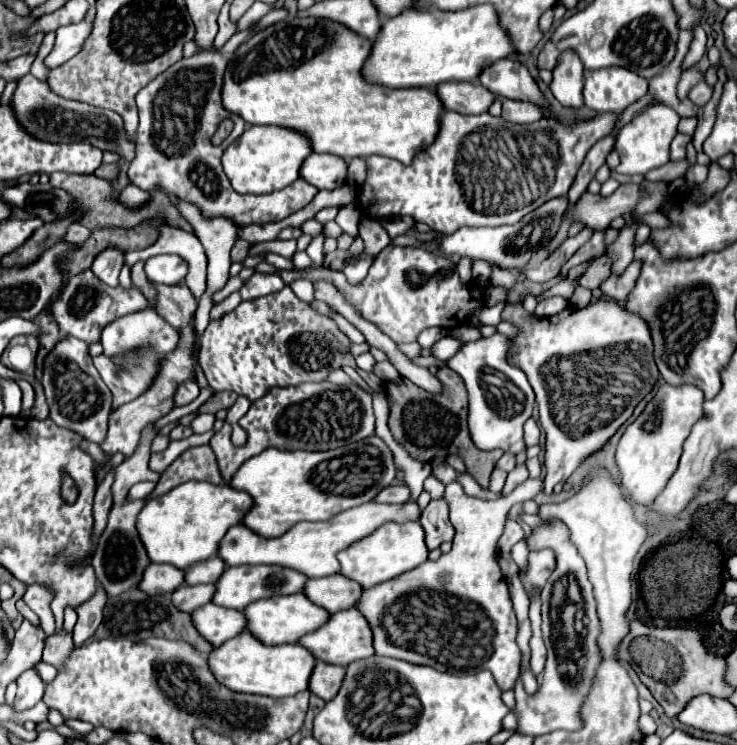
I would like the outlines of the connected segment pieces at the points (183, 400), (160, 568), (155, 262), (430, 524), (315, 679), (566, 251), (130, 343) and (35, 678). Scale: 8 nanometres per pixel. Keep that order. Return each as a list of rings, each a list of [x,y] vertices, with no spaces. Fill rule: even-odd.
[[[186,380],[186,382],[178,384],[178,388],[176,388],[176,392],[174,392],[174,404],[176,404],[176,406],[190,404],[198,394],[200,394],[198,386],[196,386],[192,380]]]
[[[148,564],[138,582],[138,590],[146,594],[170,594],[178,586],[182,586],[182,570],[170,564]]]
[[[160,254],[144,262],[144,272],[154,284],[182,284],[188,266],[184,258],[176,254]]]
[[[444,500],[430,502],[420,516],[420,524],[426,532],[426,546],[430,550],[438,548],[442,542],[452,542],[452,524],[446,522],[448,504]]]
[[[316,662],[310,680],[308,680],[308,690],[320,696],[322,700],[332,700],[342,684],[342,672],[344,668],[338,668],[334,664],[322,664]]]
[[[582,228],[576,236],[566,238],[538,268],[528,270],[528,278],[534,280],[534,282],[548,282],[548,280],[552,280],[554,276],[558,276],[558,272],[560,272],[560,268],[564,266],[564,262],[566,262],[586,240],[590,240],[592,234],[594,234],[594,230]]]
[[[146,308],[146,310],[140,310],[140,312],[134,312],[134,314],[126,314],[126,316],[120,316],[116,318],[114,322],[106,324],[102,328],[102,334],[100,334],[100,342],[104,346],[104,352],[114,358],[116,364],[122,364],[122,354],[124,352],[130,352],[130,350],[138,350],[138,348],[154,348],[156,352],[174,352],[176,346],[178,346],[178,340],[180,340],[180,334],[174,326],[166,324],[166,320],[162,320],[152,308]]]
[[[26,670],[22,676],[18,676],[18,692],[14,698],[14,712],[22,712],[38,704],[44,696],[44,682],[34,670]]]

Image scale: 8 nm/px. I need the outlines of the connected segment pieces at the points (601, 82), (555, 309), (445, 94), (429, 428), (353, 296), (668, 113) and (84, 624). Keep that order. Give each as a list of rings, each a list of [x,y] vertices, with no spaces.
[[[628,68],[584,70],[584,104],[602,112],[624,112],[648,92],[648,80]]]
[[[552,296],[552,298],[546,298],[546,300],[540,300],[538,306],[536,306],[536,314],[538,316],[554,316],[558,314],[562,308],[566,308],[566,298],[562,296]]]
[[[442,82],[434,92],[440,98],[444,110],[458,114],[488,112],[488,106],[494,100],[494,94],[486,92],[486,88],[482,88],[478,82]]]
[[[442,366],[436,376],[442,384],[442,390],[438,394],[418,388],[408,378],[396,378],[396,380],[386,382],[384,390],[388,396],[388,428],[394,436],[394,440],[398,440],[400,446],[414,460],[432,462],[434,458],[448,458],[448,456],[456,454],[464,460],[466,472],[472,474],[482,488],[488,488],[490,474],[492,474],[498,458],[502,456],[502,450],[482,452],[482,450],[474,448],[474,444],[468,436],[468,426],[466,426],[468,396],[466,396],[462,378],[446,366]]]
[[[386,246],[370,266],[368,276],[360,284],[346,282],[342,272],[328,268],[312,270],[278,270],[268,262],[260,262],[256,272],[278,274],[286,286],[294,280],[308,280],[312,284],[326,280],[338,288],[338,292],[360,312],[360,316],[378,326],[394,342],[414,342],[424,328],[458,328],[468,322],[470,315],[484,304],[480,288],[476,284],[464,284],[456,272],[456,264],[444,256],[430,254],[424,248],[414,246]]]
[[[654,102],[646,106],[632,122],[628,122],[616,136],[614,150],[620,154],[620,166],[614,170],[618,174],[640,174],[644,176],[648,170],[658,168],[670,160],[670,142],[676,134],[676,126],[680,116],[666,104]]]
[[[98,584],[96,594],[76,608],[78,622],[76,622],[74,634],[72,634],[74,636],[74,646],[82,646],[96,632],[98,624],[102,622],[102,608],[104,608],[106,600],[108,600],[108,596]]]

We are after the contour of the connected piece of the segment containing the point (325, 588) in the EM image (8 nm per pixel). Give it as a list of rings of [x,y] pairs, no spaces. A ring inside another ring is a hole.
[[[332,574],[326,578],[314,578],[308,580],[302,594],[314,602],[316,606],[328,610],[330,614],[338,610],[346,610],[358,602],[360,596],[360,586],[354,584],[352,580],[346,580],[344,576]]]

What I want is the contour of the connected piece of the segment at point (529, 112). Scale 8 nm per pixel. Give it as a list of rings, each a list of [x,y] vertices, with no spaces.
[[[504,100],[502,104],[502,116],[504,120],[514,120],[514,122],[536,122],[542,118],[544,108],[532,102],[522,102],[522,100]]]

